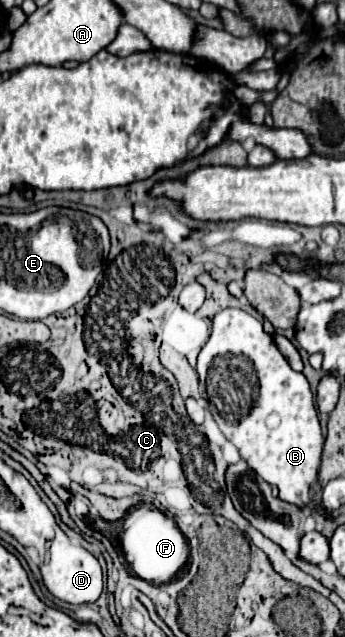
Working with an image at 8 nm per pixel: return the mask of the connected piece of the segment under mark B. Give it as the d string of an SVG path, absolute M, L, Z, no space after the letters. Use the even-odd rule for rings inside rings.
M224 309L212 319L212 335L198 355L196 369L200 375L200 393L208 401L208 407L226 439L238 447L242 459L264 481L278 487L280 499L304 509L310 501L308 489L312 481L316 481L324 443L314 395L306 377L286 363L284 355L274 347L274 339L264 333L262 323L242 309Z

